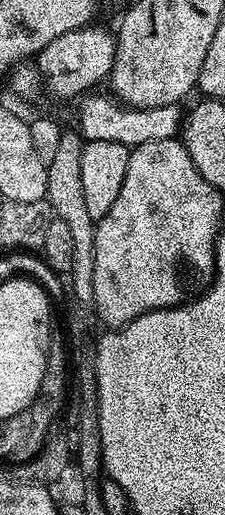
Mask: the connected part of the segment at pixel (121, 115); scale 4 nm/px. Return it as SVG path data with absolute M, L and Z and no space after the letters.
M88 93L79 100L80 112L76 119L78 130L88 141L118 141L128 148L137 147L150 141L173 138L182 125L182 111L175 103L165 107L131 107L126 102L108 95L96 95L100 93Z

